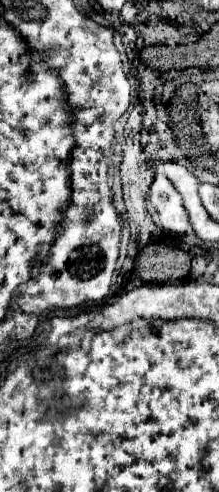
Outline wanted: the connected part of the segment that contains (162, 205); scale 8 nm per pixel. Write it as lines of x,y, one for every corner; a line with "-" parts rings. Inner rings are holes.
156,175
150,187
150,201
160,215
160,223
166,231
184,235
190,231
188,213
182,207
180,193
172,187
172,183
164,175

